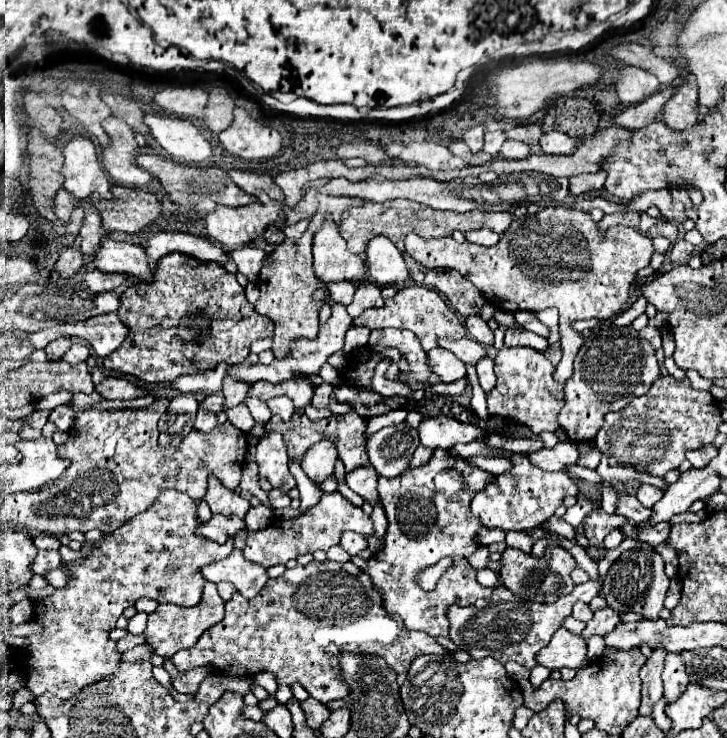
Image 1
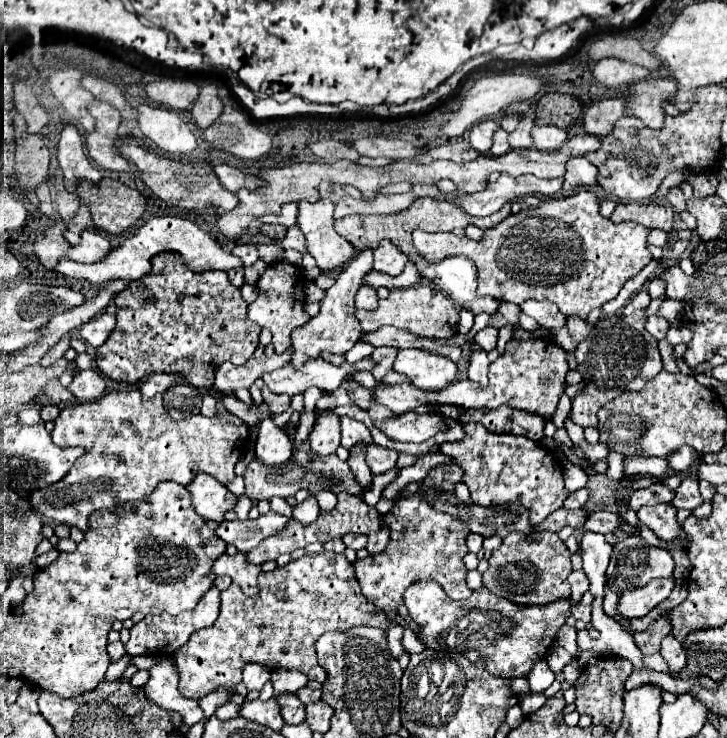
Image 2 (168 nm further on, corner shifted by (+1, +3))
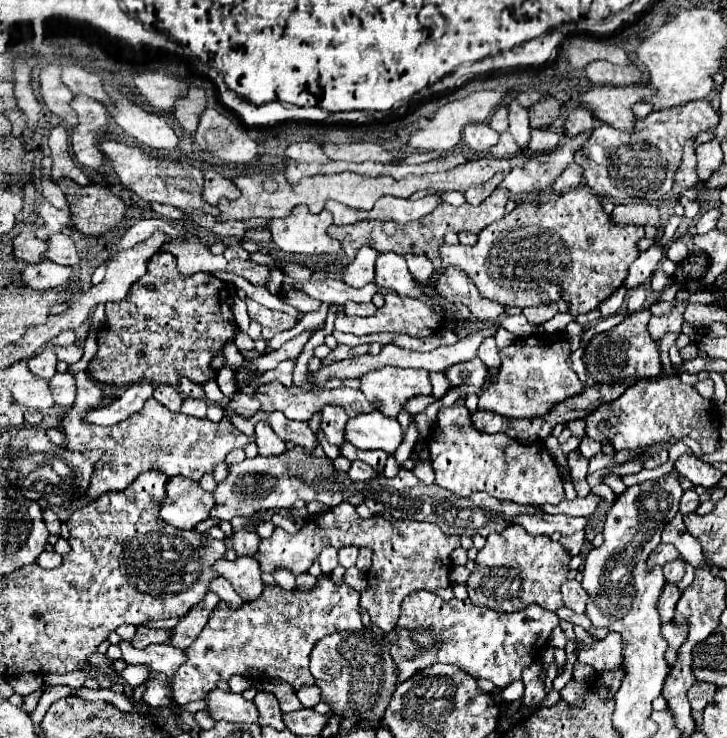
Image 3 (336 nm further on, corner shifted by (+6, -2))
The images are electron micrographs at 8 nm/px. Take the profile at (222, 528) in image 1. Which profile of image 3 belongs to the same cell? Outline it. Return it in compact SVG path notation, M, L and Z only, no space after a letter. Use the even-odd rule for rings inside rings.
M232 531L228 535L228 539L232 541L232 549L236 551L236 555L248 555L248 557L252 557L258 551L258 543L260 543L260 535L258 533Z

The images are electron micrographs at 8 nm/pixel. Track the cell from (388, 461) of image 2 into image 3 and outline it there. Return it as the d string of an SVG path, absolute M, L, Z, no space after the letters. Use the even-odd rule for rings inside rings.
M352 461L352 467L350 467L348 475L352 479L356 479L356 481L364 481L364 479L368 481L368 479L380 477L380 473L378 471L372 471L372 467L368 467L368 463L364 463L364 461Z

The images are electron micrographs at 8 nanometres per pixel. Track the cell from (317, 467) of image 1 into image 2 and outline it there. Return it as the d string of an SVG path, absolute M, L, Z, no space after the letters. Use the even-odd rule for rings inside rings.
M327 412L325 416L321 416L309 436L309 442L311 442L313 450L317 450L317 454L321 454L321 456L335 454L337 446L341 444L339 416L335 412Z

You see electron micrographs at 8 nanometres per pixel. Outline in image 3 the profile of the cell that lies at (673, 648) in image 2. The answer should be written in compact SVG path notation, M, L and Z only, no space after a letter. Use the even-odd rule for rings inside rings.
M672 623L662 625L662 635L668 641L668 649L666 649L666 663L672 667L672 663L676 663L676 651L680 649L680 645L684 643L684 635L686 631L682 627L676 627Z

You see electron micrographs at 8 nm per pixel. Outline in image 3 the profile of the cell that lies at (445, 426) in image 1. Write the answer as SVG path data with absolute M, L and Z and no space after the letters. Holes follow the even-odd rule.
M374 411L348 419L346 439L358 449L382 449L392 455L404 441L404 431L398 419L388 419L380 411Z

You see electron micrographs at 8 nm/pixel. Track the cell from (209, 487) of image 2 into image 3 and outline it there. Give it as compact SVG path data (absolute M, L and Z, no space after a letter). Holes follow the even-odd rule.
M178 475L166 483L166 501L160 509L160 519L180 529L196 529L198 523L210 517L214 505L214 495L204 491L198 481Z

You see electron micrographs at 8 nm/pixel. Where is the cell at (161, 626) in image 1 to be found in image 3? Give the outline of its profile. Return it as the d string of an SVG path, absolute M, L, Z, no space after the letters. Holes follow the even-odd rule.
M208 591L208 595L196 607L192 607L192 611L188 611L188 615L178 619L178 625L172 629L172 639L168 639L168 643L174 647L180 647L182 651L188 649L196 641L200 631L206 627L208 617L218 601L220 597Z

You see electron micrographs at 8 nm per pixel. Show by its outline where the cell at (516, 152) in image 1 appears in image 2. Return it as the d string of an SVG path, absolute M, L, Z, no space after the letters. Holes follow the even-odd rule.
M523 114L515 132L509 136L509 144L513 148L525 148L525 146L531 146L533 144L533 138L531 138L531 126L533 126L533 116L531 114Z

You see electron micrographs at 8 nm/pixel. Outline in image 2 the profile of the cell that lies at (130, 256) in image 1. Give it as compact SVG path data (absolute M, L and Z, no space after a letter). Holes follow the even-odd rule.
M85 230L85 232L81 232L79 244L71 246L67 250L67 256L75 262L97 262L97 260L105 258L105 254L109 254L111 248L113 246L105 236L91 232L91 230Z

